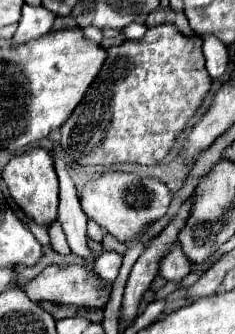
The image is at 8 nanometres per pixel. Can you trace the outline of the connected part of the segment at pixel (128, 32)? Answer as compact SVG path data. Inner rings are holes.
M130 23L122 29L122 37L124 39L140 39L146 33L146 27L140 23Z

